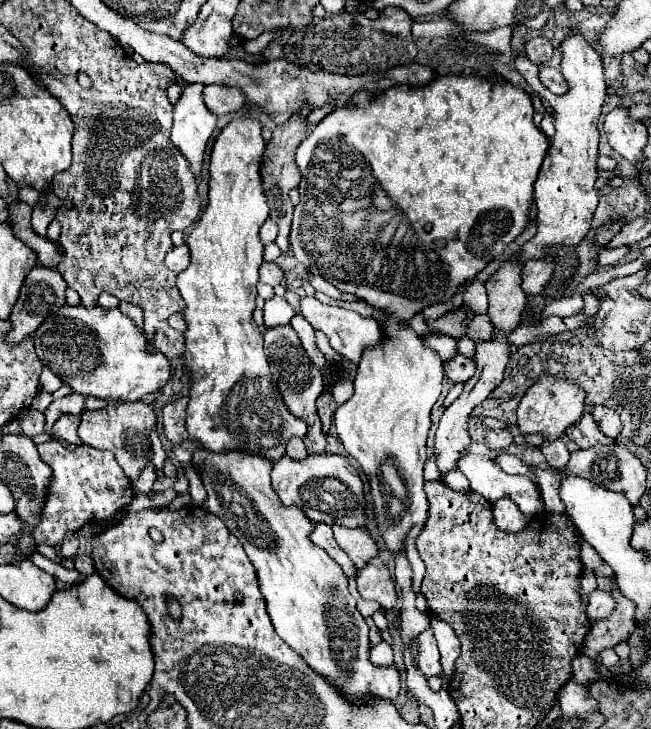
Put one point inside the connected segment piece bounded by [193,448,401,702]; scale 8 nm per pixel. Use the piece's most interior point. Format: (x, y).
(306, 593)

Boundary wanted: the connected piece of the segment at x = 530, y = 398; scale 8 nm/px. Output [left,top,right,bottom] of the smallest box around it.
[517,376,585,440]

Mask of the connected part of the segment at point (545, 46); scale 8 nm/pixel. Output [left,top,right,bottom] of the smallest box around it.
[525,38,553,66]

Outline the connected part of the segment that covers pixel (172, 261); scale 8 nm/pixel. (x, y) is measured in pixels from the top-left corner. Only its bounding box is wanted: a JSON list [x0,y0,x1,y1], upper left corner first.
[165,244,189,274]

